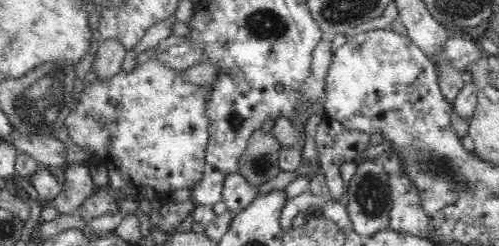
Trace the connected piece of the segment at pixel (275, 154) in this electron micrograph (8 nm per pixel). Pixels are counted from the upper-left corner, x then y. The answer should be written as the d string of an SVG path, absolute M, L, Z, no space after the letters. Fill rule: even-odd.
M257 130L249 138L248 146L246 150L241 155L238 163L237 173L241 174L249 184L253 186L259 186L263 183L267 183L273 177L277 177L279 173L279 158L280 158L280 149L279 142L277 142L277 137L272 133L267 135L267 133Z

